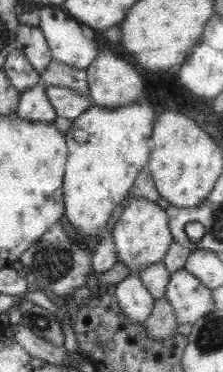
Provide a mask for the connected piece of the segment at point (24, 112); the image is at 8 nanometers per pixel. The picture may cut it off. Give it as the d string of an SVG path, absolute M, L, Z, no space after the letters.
M40 81L21 93L16 113L21 119L39 122L54 122L58 117L47 97L47 84Z

